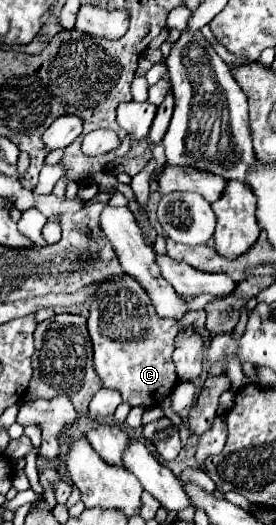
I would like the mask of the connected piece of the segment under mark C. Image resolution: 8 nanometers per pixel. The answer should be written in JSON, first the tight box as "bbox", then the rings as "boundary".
{"bbox":[87,274,207,406],"boundary":[[[127,274],[109,276],[91,296],[87,318],[87,330],[93,344],[93,362],[99,378],[103,380],[103,386],[117,388],[123,396],[123,402],[131,406],[157,406],[177,384],[171,354],[175,348],[177,330],[187,324],[195,324],[195,330],[203,334],[203,340],[207,340],[203,310],[187,314],[179,326],[171,326],[171,322],[159,322],[139,282],[127,278]]]}

